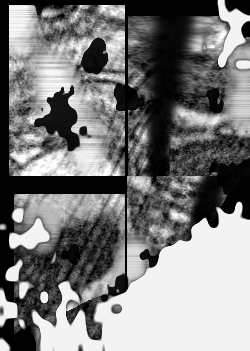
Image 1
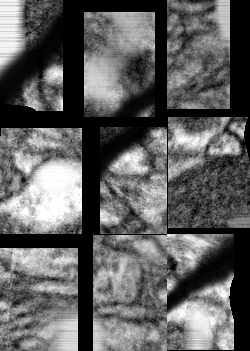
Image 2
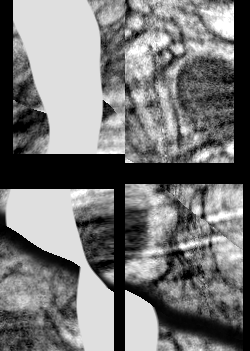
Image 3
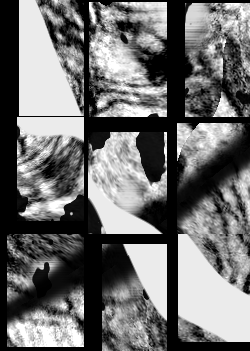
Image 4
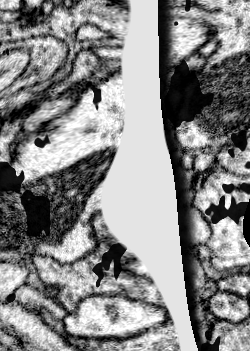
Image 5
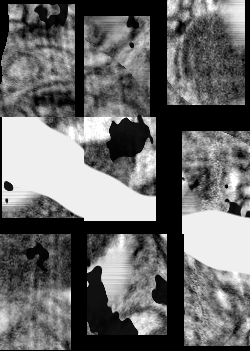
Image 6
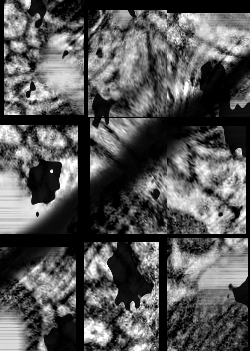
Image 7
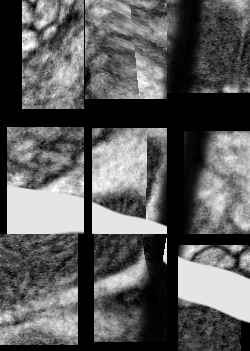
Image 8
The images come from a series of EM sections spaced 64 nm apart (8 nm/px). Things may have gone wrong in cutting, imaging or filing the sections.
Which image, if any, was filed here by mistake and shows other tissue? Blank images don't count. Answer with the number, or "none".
none

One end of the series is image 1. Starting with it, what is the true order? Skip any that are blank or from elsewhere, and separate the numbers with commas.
1, 2, 7, 8, 3, 6, 5, 4

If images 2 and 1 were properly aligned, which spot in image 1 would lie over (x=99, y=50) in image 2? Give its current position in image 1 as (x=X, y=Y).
(x=112, y=141)

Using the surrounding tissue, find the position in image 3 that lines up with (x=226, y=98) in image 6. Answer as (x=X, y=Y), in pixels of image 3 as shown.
(x=223, y=122)

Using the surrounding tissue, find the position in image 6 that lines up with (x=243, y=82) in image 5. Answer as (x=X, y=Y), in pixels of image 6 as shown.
(x=221, y=43)

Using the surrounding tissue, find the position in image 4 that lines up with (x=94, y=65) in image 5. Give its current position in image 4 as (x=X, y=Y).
(x=99, y=96)

